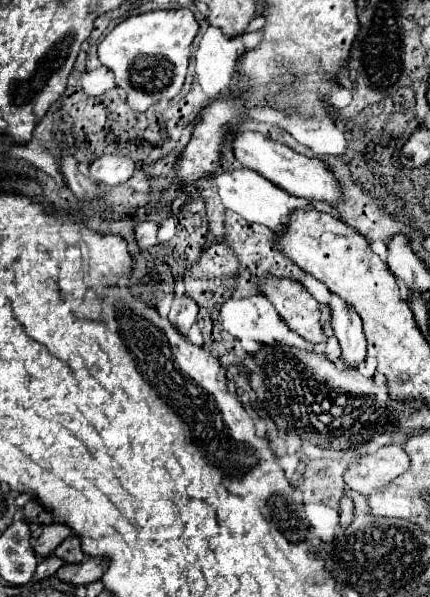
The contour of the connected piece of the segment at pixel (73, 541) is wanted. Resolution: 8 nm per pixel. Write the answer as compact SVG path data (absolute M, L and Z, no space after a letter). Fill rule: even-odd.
M67 537L57 549L55 557L59 557L63 563L83 563L85 555L81 551L81 541L79 537Z

